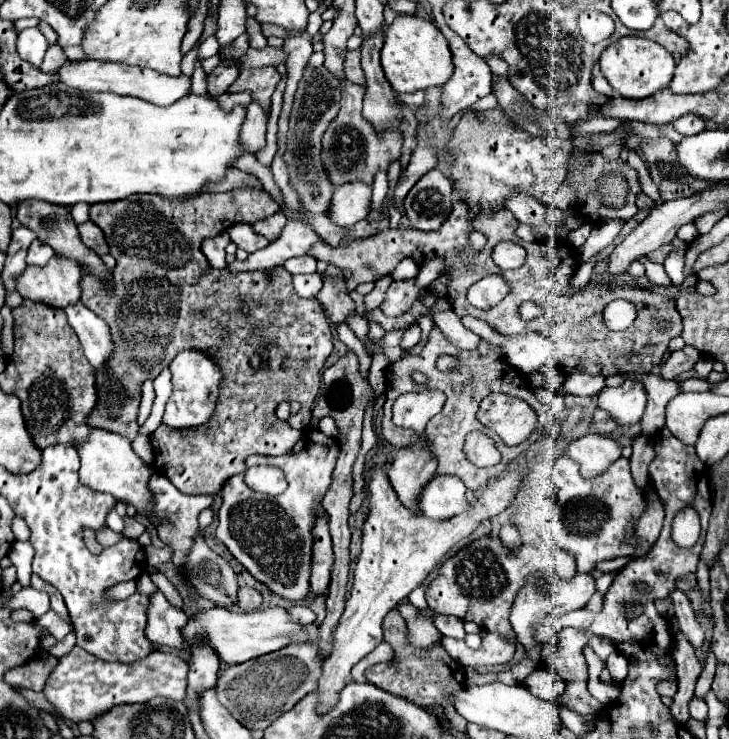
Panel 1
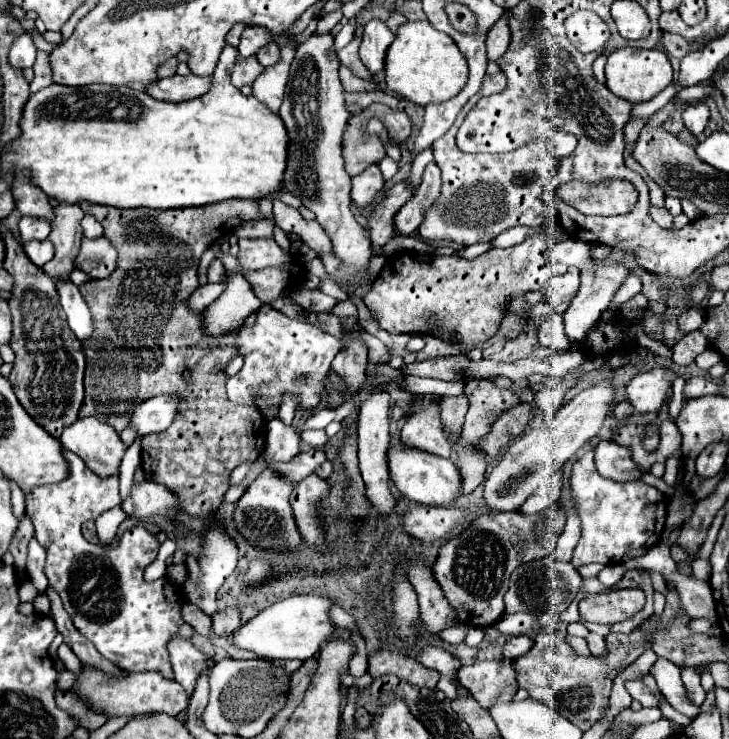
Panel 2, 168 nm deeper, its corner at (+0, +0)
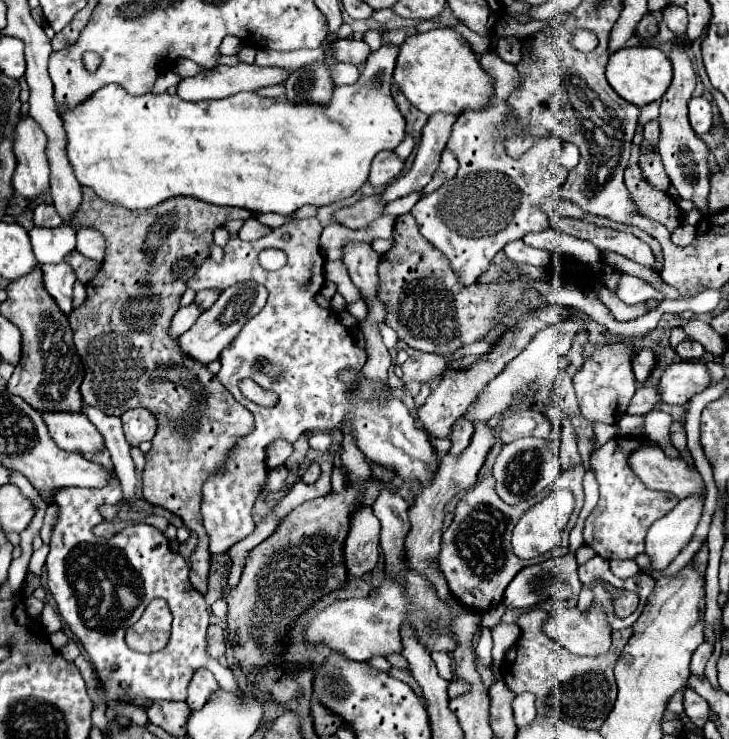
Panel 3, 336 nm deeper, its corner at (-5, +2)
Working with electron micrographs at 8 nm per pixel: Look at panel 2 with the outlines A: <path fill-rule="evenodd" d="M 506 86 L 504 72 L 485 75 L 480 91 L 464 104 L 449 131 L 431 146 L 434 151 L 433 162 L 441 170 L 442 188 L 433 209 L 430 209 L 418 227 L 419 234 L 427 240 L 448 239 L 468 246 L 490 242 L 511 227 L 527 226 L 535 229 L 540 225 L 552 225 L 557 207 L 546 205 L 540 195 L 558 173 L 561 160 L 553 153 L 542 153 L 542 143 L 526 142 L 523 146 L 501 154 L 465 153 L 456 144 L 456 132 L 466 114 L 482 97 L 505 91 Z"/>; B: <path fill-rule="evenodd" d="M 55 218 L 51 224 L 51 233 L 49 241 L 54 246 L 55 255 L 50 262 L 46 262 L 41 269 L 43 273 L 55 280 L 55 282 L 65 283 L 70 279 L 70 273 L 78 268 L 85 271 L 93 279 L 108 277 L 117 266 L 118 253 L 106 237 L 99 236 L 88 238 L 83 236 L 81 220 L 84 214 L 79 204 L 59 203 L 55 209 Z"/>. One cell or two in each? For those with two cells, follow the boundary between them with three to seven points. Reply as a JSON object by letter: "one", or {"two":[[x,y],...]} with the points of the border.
{"A":"one","B":{"two":[[82,235],[79,252],[74,261],[75,267]]}}

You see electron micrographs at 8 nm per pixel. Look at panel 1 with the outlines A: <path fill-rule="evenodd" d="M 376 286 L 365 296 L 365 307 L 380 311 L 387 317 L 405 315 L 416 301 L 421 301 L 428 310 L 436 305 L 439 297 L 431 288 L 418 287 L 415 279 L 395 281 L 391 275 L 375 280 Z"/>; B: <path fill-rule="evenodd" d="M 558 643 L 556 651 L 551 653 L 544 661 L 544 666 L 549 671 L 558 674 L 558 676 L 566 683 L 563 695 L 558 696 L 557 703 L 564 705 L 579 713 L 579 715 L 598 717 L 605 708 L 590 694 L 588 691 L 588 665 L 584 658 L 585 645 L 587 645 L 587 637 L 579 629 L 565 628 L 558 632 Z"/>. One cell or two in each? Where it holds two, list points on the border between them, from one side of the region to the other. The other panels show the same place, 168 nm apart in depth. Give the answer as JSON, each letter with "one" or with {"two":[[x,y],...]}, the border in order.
{"A":{"two":[[392,279],[386,287],[378,309]]},"B":"one"}

